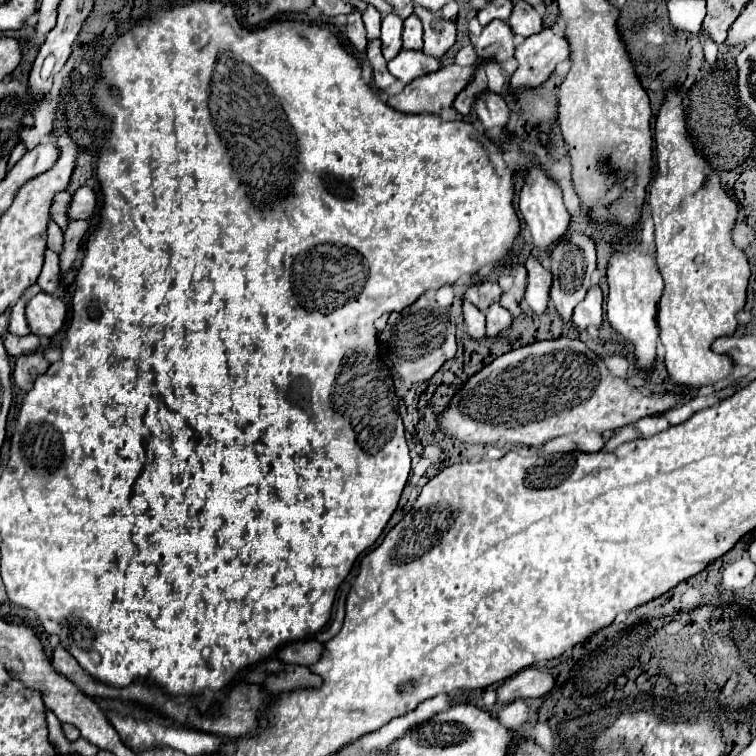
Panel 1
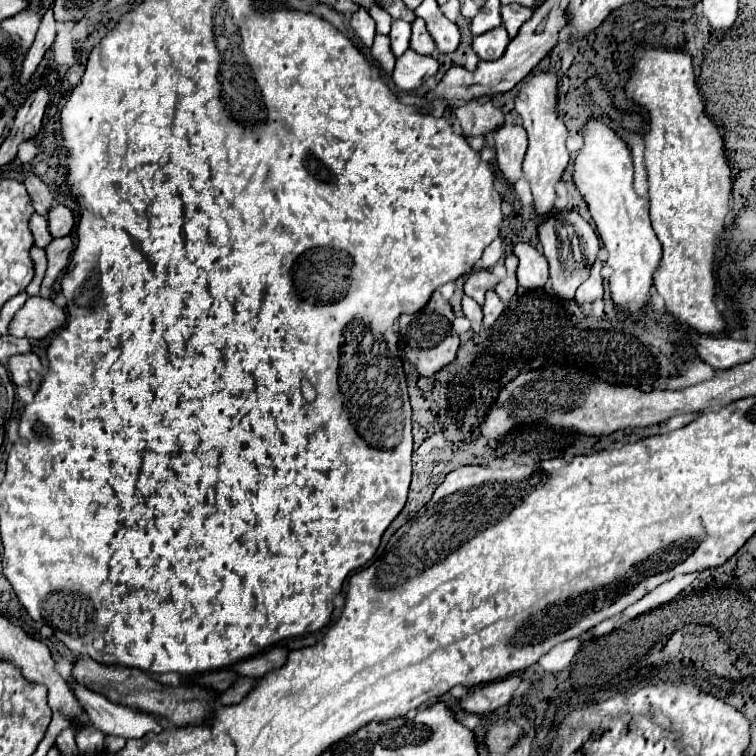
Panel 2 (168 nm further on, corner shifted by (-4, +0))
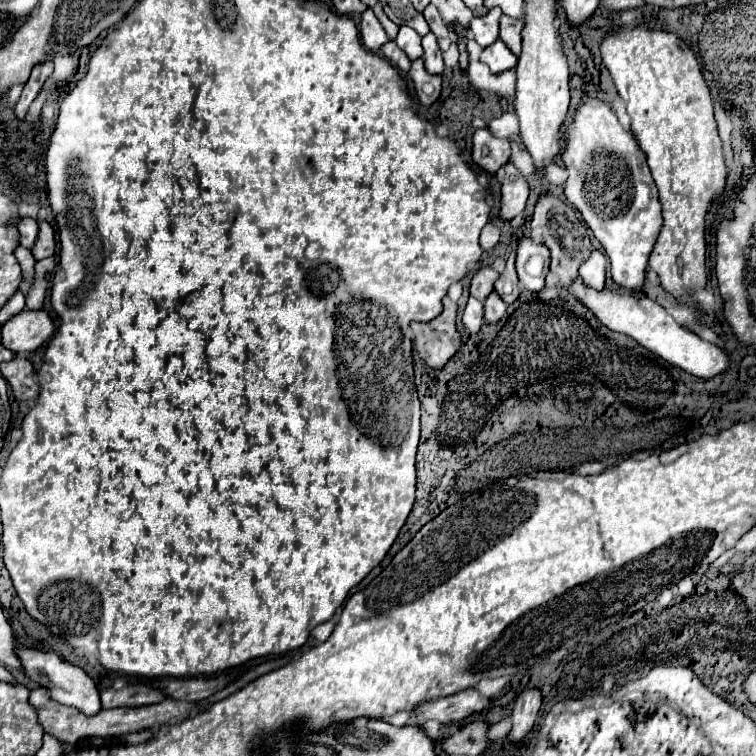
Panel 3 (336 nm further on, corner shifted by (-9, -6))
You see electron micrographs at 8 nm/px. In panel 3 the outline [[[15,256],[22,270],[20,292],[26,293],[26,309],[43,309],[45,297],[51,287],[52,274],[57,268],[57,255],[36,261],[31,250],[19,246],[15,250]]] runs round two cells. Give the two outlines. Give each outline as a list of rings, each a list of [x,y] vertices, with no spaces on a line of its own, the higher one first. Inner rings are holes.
[[[19,246],[15,250],[16,260],[19,261],[22,270],[23,282],[20,285],[20,292],[29,293],[29,289],[34,284],[36,259],[32,256],[31,250]]]
[[[57,255],[36,261],[34,284],[29,289],[29,293],[26,293],[26,309],[43,309],[43,303],[49,293],[52,283],[52,274],[54,274],[54,270],[57,268],[57,263]]]

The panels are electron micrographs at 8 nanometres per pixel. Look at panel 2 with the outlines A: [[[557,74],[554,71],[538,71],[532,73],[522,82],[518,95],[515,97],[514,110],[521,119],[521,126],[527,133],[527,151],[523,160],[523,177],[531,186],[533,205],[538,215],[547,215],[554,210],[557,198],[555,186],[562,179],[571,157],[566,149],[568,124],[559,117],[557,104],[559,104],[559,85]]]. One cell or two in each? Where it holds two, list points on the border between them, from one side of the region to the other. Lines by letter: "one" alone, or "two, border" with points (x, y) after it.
A: one

